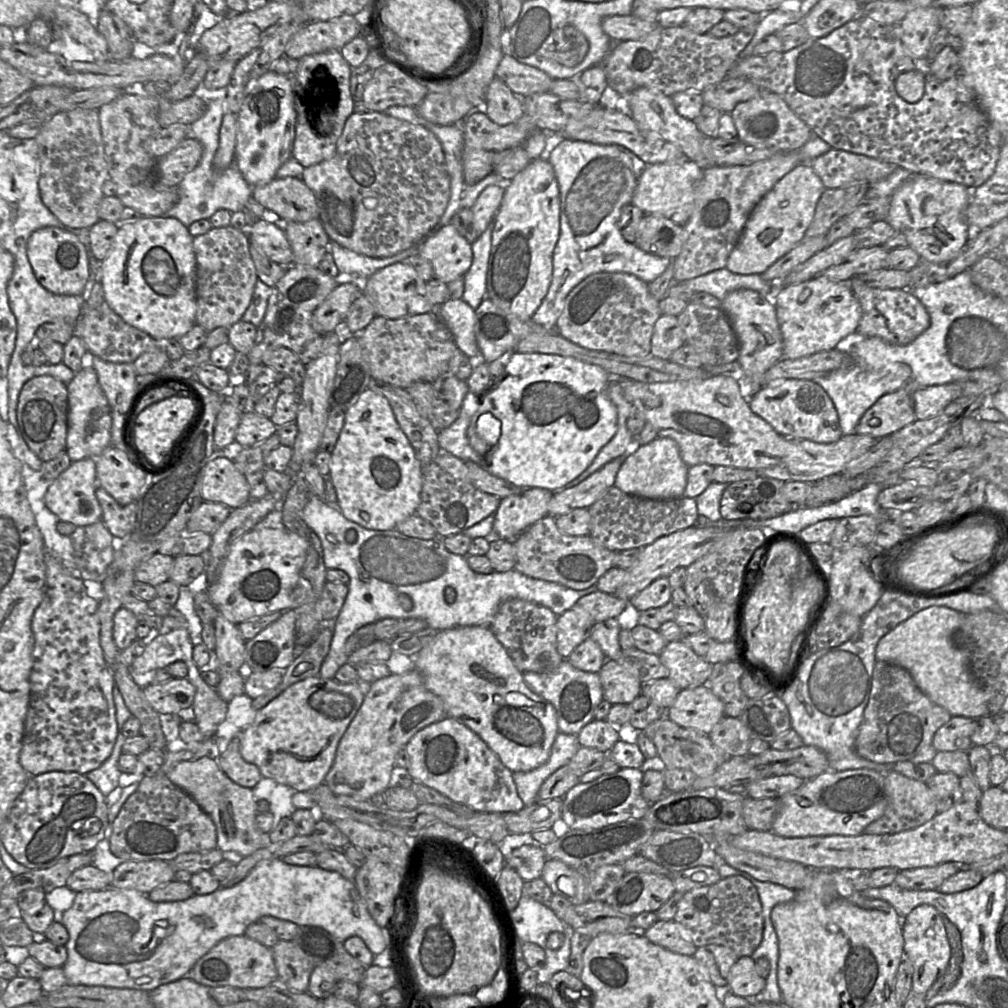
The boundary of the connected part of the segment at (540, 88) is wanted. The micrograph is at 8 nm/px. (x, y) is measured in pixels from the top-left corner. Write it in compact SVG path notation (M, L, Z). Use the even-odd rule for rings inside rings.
M503 55L496 69L496 77L520 98L549 92L552 82L552 78L542 70L520 63L509 55Z

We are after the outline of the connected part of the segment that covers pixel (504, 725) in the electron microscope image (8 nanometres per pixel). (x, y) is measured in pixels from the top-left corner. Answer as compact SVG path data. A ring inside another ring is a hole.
M460 626L438 631L436 636L414 655L414 666L414 670L422 676L426 688L442 700L447 717L458 720L475 732L510 771L531 771L548 760L554 740L559 733L556 710L550 702L528 688L524 682L523 673L517 669L489 626Z

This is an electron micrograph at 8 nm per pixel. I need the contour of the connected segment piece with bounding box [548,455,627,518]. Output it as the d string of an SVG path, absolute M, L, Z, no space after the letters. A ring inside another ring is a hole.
M622 455L594 472L578 485L554 492L548 503L548 515L556 518L574 509L589 508L614 486L615 478L626 455Z

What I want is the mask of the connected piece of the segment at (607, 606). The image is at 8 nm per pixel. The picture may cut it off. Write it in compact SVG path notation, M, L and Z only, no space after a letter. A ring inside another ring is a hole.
M596 591L580 598L574 607L585 610L597 622L616 618L627 606L627 601L613 594Z

